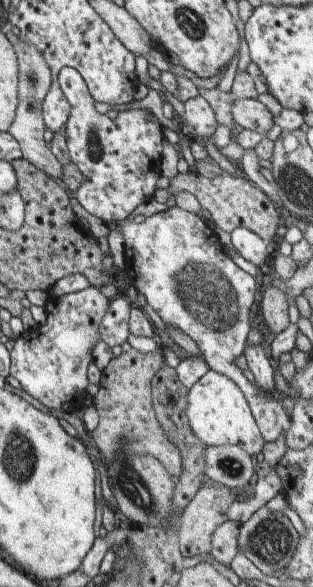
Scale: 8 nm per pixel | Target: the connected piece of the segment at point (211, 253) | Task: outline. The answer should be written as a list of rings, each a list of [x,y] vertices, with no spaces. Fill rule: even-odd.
[[[174,206],[146,217],[141,223],[121,221],[113,225],[119,227],[124,238],[125,272],[132,282],[132,290],[144,295],[146,303],[158,313],[160,319],[170,327],[176,327],[191,337],[200,349],[203,358],[210,370],[229,377],[240,387],[242,395],[246,398],[250,411],[260,428],[265,443],[274,442],[282,433],[290,429],[290,417],[282,407],[282,395],[266,393],[244,375],[242,369],[236,365],[236,358],[244,353],[246,337],[252,324],[250,322],[250,307],[256,299],[256,284],[261,277],[253,277],[246,271],[238,268],[230,256],[224,252],[225,247],[220,243],[213,226],[203,217]]]

